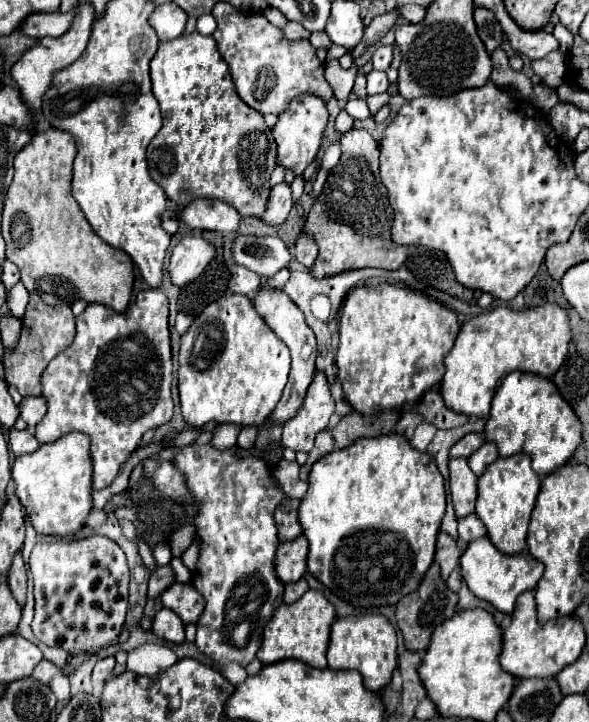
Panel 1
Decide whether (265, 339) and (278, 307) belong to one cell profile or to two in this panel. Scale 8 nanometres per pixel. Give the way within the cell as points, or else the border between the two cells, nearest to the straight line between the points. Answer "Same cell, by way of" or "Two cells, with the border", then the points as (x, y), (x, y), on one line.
Two cells, with the border (252, 296), (251, 301), (256, 312), (266, 322), (268, 328), (276, 334), (277, 339), (281, 340), (289, 350), (291, 360), (289, 371)

